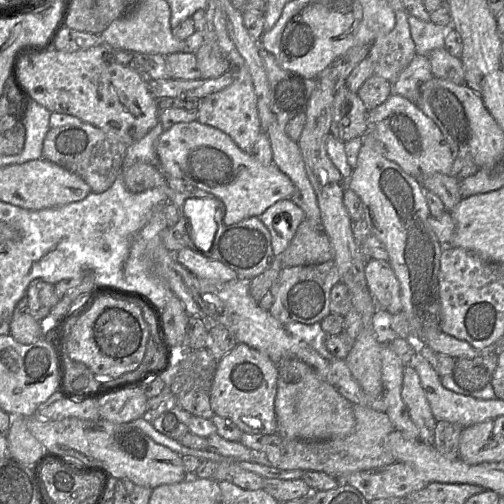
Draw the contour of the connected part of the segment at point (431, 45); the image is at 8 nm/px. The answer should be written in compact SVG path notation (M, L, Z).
M410 14L407 18L417 54L429 56L431 51L445 48L445 36L448 28L432 21L420 20Z

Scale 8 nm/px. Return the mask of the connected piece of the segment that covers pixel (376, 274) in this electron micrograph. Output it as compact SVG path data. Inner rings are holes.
M366 261L365 276L377 306L392 315L399 313L402 310L400 283L389 261Z

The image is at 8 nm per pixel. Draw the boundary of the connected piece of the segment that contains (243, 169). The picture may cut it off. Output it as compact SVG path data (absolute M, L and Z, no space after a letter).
M198 120L176 123L164 130L155 149L166 176L180 178L219 200L227 225L258 217L277 201L291 199L294 192L292 181L274 163L260 163L251 153L241 150L229 135Z

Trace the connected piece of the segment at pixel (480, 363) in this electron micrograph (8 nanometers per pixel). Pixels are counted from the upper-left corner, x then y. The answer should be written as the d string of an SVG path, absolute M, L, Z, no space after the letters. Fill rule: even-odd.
M491 352L473 359L458 358L452 377L465 390L477 391L491 383L497 364L498 355Z

